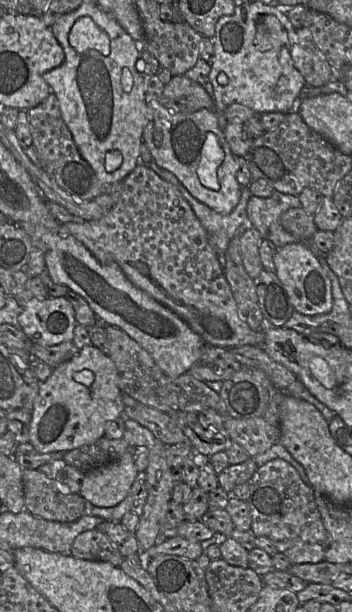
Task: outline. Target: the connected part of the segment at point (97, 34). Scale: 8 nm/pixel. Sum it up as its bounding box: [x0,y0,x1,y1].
[69,16,110,55]

